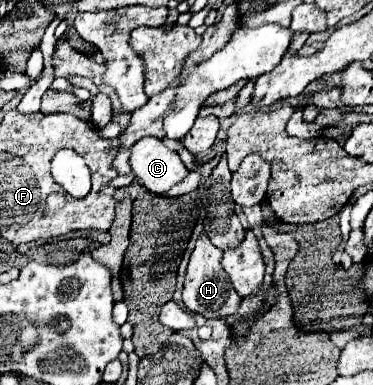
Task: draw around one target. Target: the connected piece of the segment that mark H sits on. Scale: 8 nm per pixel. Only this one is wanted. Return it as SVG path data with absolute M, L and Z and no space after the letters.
M201 234L197 240L197 246L191 254L187 274L185 274L185 288L183 288L183 304L187 310L197 312L205 318L223 318L223 316L233 316L239 306L241 306L241 296L235 292L227 272L221 266L221 256L223 252L211 244L207 234Z

